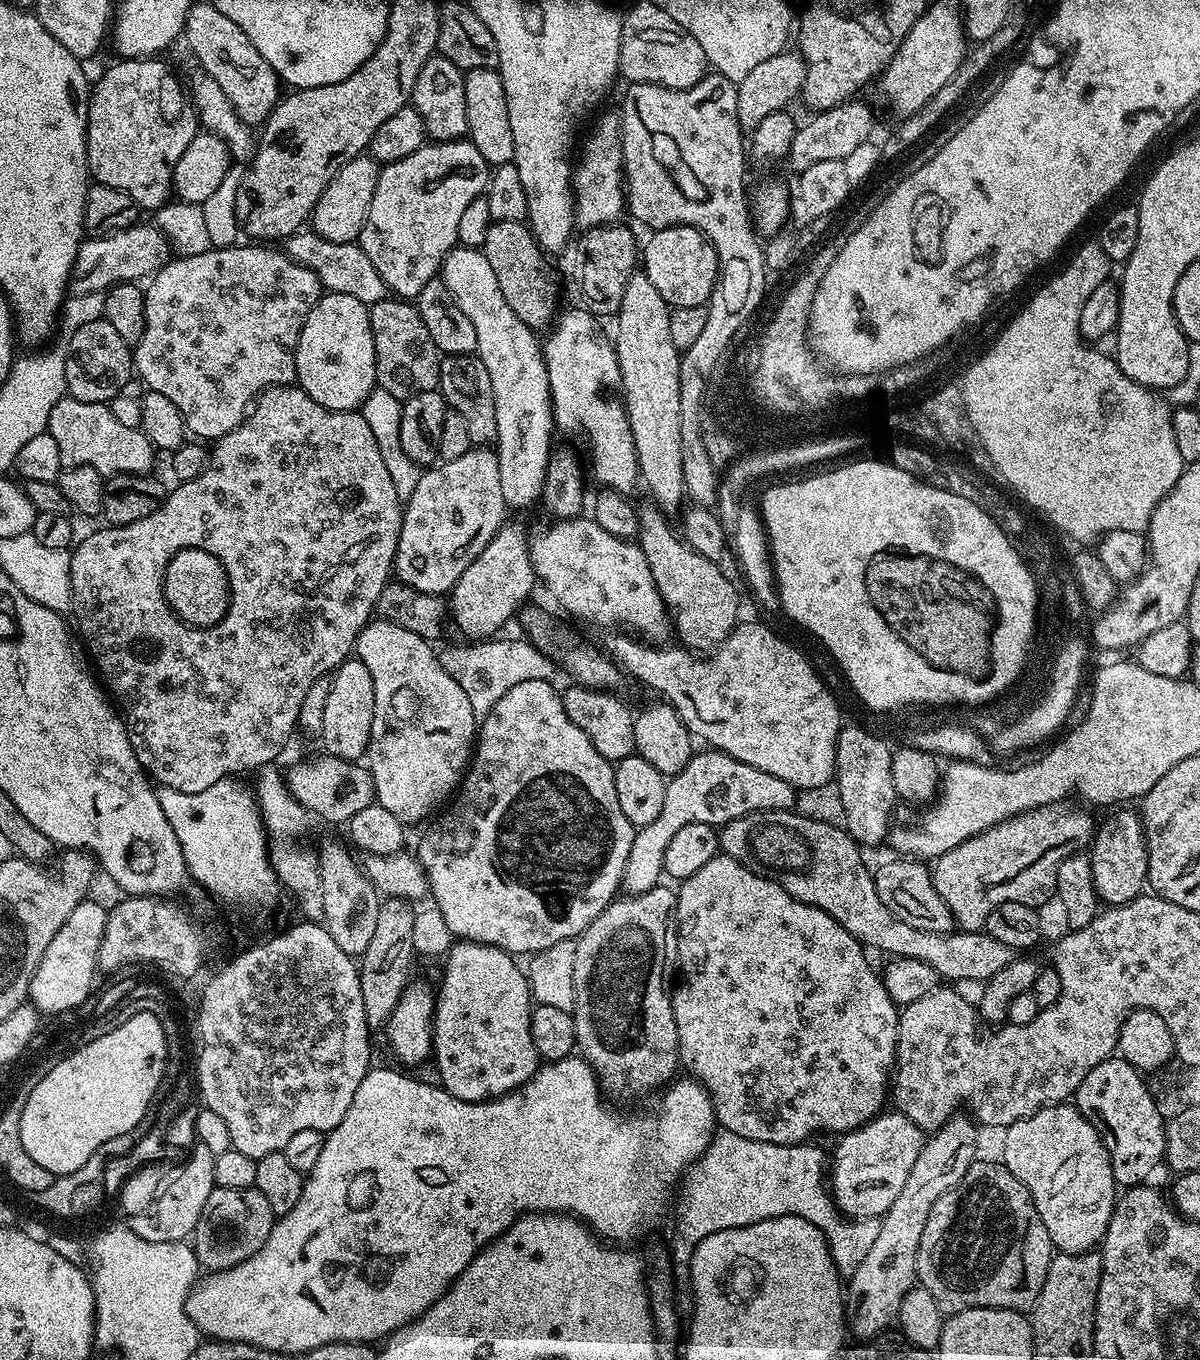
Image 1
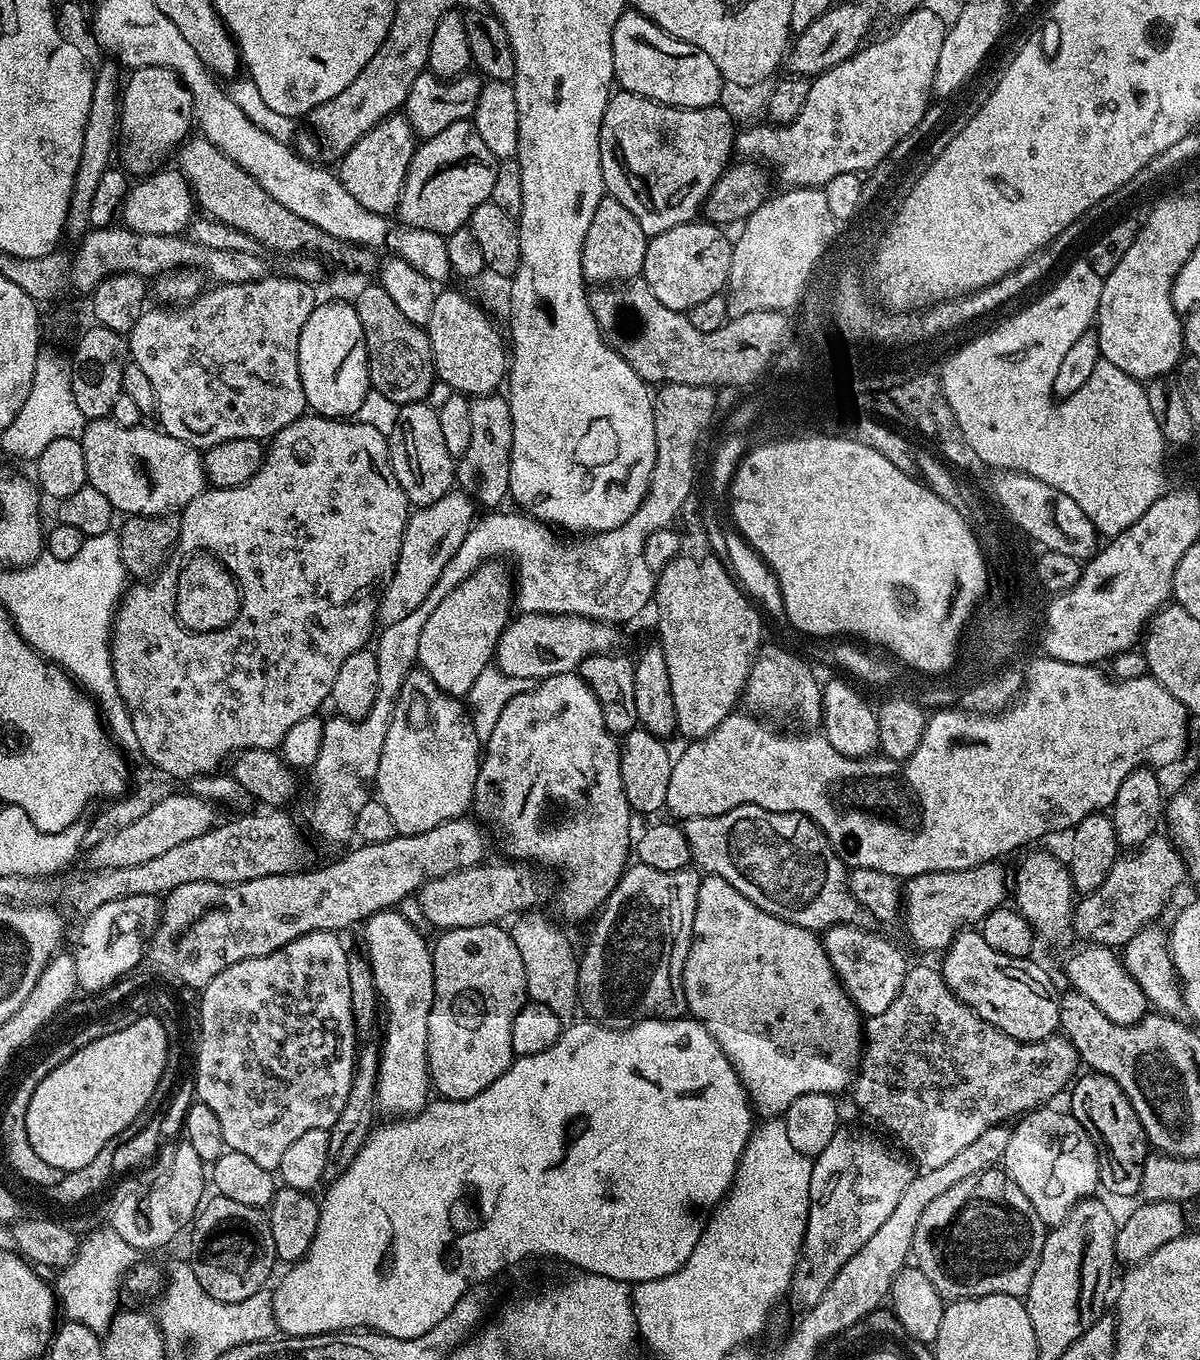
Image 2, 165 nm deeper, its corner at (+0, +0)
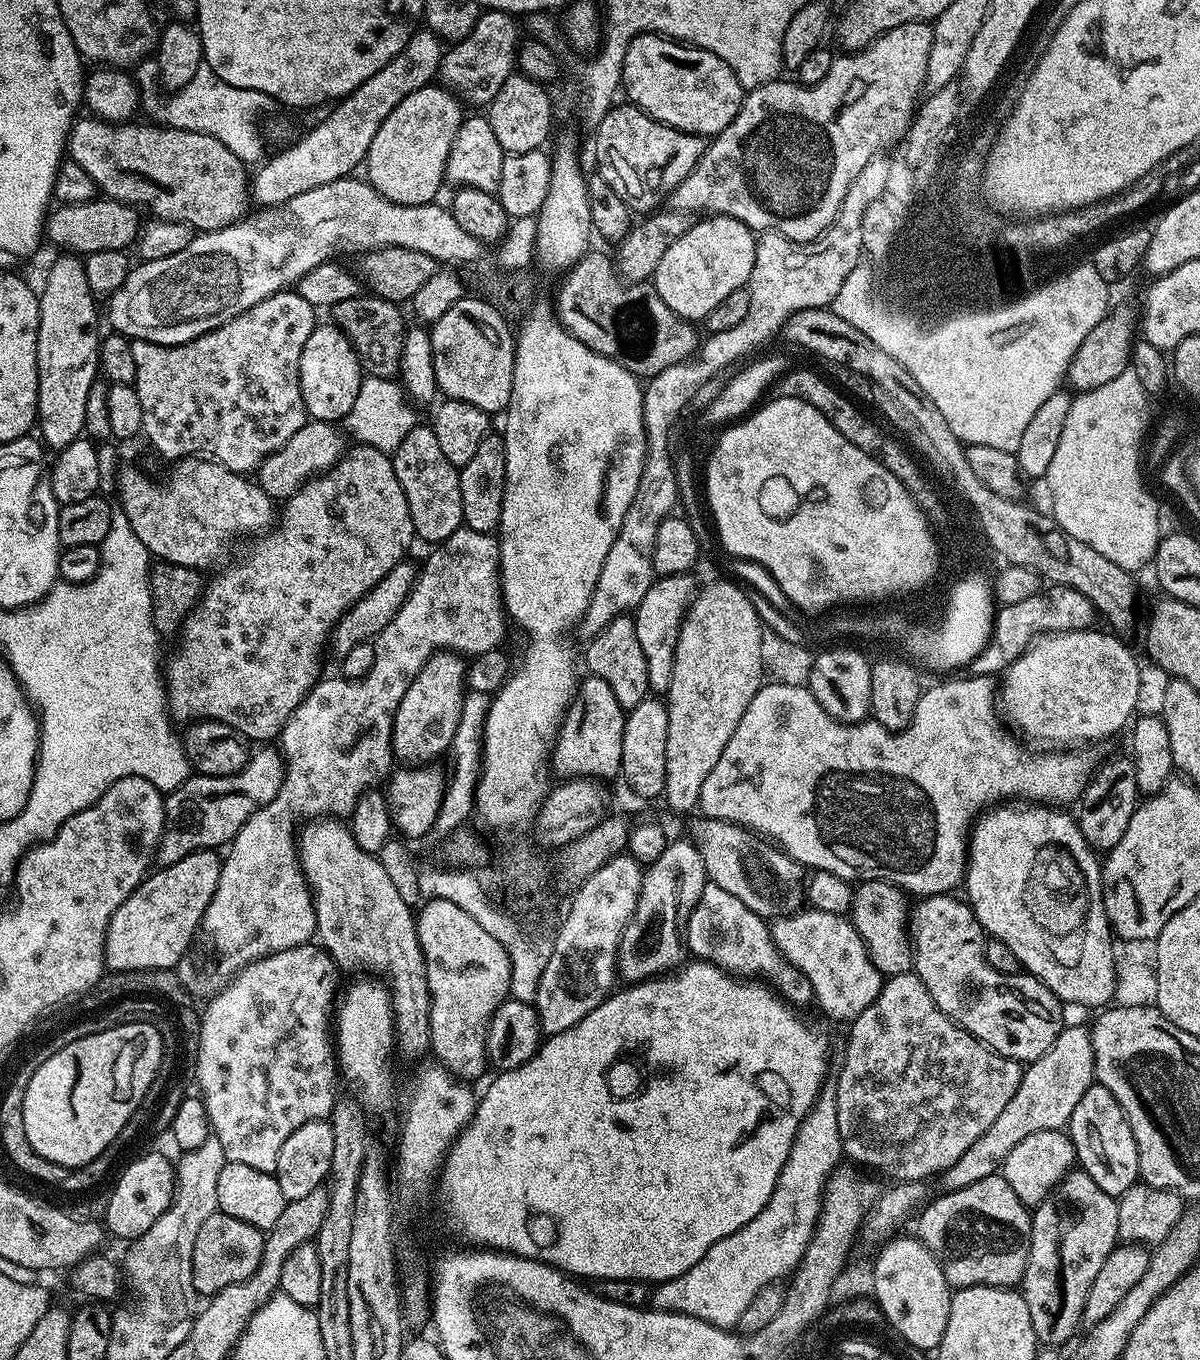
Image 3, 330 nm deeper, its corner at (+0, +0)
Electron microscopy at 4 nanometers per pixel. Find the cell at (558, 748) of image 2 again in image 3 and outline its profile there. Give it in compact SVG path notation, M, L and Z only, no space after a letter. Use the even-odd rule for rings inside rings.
M591 674L585 675L578 684L578 707L568 709L556 742L552 745L550 764L553 769L561 772L564 778L591 778L601 782L611 781L611 776L619 777L622 766L622 734L624 733L624 717L626 709L618 704L610 685L602 682L602 678Z

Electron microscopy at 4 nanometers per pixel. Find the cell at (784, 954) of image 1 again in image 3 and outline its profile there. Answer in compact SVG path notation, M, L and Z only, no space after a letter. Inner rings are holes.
M711 882L705 884L688 919L686 948L695 959L717 964L723 972L730 972L733 976L763 978L793 1006L813 1003L812 987L806 974L785 960L778 950L769 921L754 914L750 906L742 906L742 902L738 902L734 894L722 890L722 886Z

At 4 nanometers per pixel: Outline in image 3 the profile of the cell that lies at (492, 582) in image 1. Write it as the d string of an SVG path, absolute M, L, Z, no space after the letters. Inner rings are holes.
M451 650L433 652L398 702L392 723L393 757L408 766L428 766L435 756L445 755L451 749L454 730L458 730L465 695L465 661Z

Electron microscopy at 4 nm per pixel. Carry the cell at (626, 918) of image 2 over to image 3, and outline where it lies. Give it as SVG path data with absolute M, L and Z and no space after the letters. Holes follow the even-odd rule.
M688 838L673 839L666 851L653 864L647 865L638 906L624 928L616 951L616 970L621 981L650 980L685 963L688 919L707 883L709 878L702 854Z

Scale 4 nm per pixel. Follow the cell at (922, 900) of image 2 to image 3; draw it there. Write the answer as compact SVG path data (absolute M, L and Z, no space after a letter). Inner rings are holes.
M865 880L855 889L852 897L850 919L858 930L862 942L866 942L868 953L876 968L884 977L897 976L913 971L912 937L910 935L910 900L904 889L885 880Z

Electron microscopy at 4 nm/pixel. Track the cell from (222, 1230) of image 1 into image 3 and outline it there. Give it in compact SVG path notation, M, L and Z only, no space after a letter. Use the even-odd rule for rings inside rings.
M219 1210L210 1214L198 1229L198 1238L194 1238L192 1273L197 1293L211 1298L226 1290L226 1286L234 1286L234 1282L250 1278L250 1274L258 1270L258 1262L262 1262L264 1238L265 1233L261 1229L250 1226L250 1222L242 1222L242 1218L230 1218L230 1214Z

